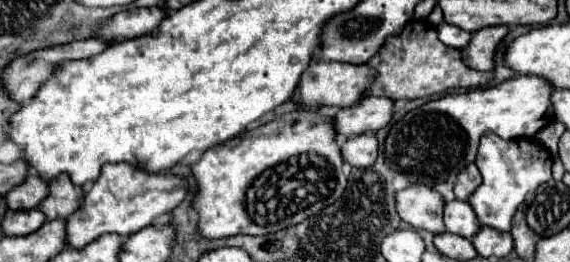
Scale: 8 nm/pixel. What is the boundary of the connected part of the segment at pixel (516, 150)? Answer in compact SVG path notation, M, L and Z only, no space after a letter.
M486 132L480 140L476 166L482 174L482 184L470 196L470 204L482 222L482 226L492 226L500 232L508 232L512 224L512 216L518 206L524 202L524 196L532 192L538 184L548 182L552 178L552 158L548 150L530 138L516 138L516 140L502 140L492 132Z

